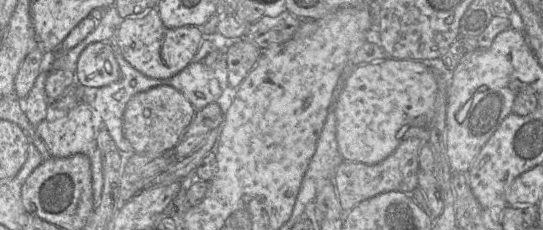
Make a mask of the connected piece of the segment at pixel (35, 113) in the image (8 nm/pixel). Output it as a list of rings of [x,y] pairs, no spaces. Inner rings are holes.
[[[41,72],[31,91],[23,101],[23,110],[33,126],[37,126],[40,122],[55,113],[65,113],[68,111],[54,111],[51,102],[48,100],[45,92],[45,84],[49,72]]]

